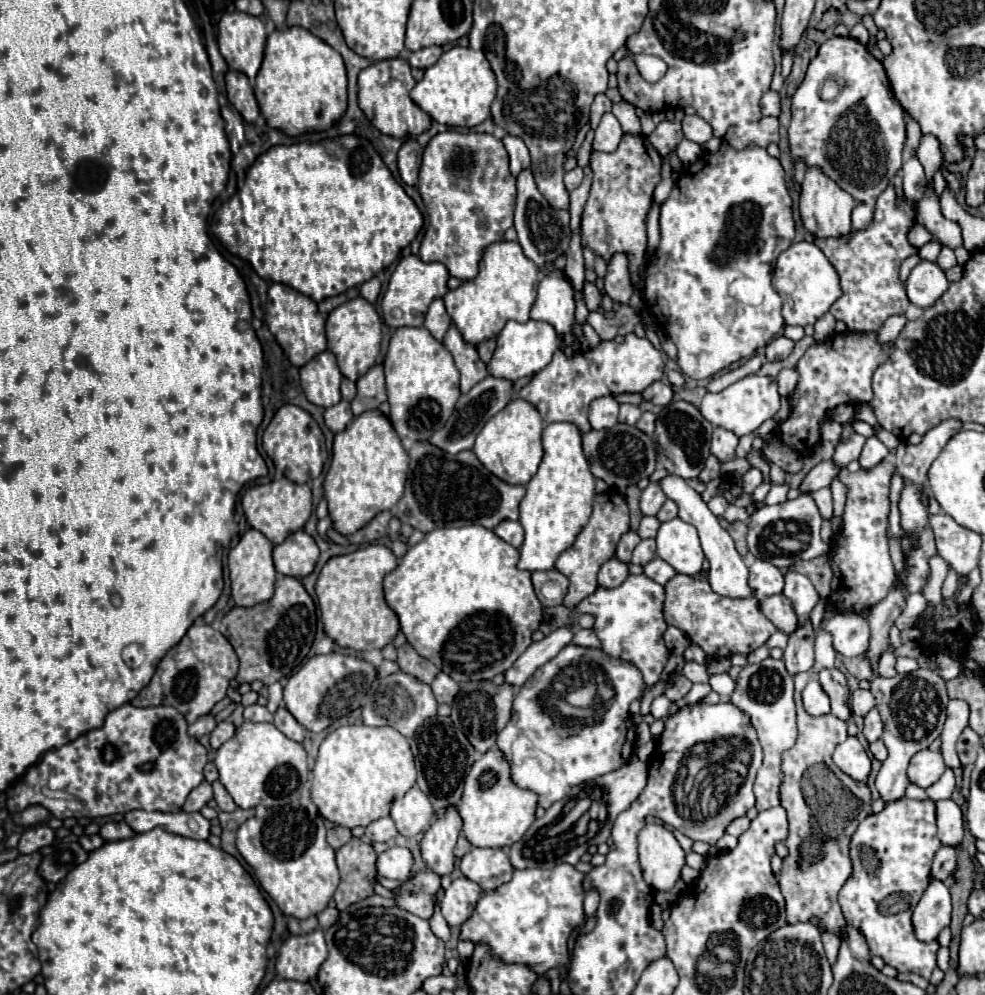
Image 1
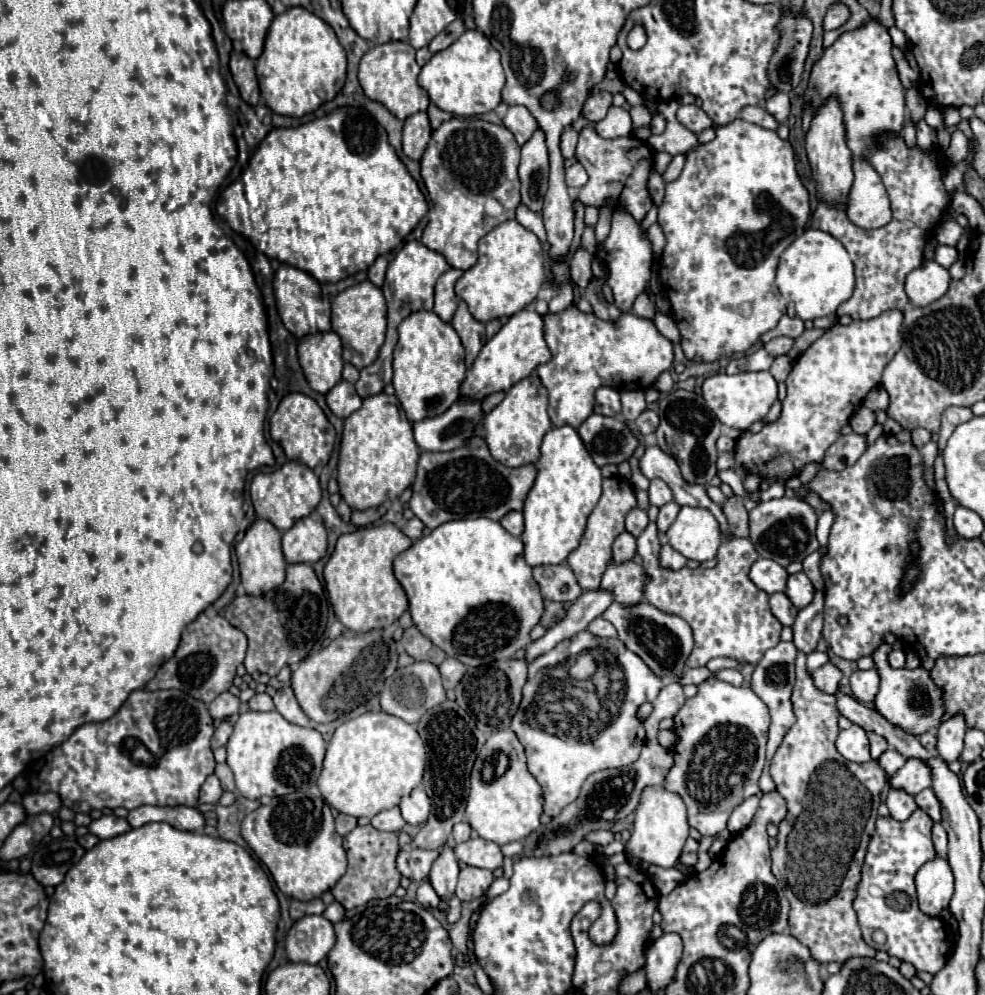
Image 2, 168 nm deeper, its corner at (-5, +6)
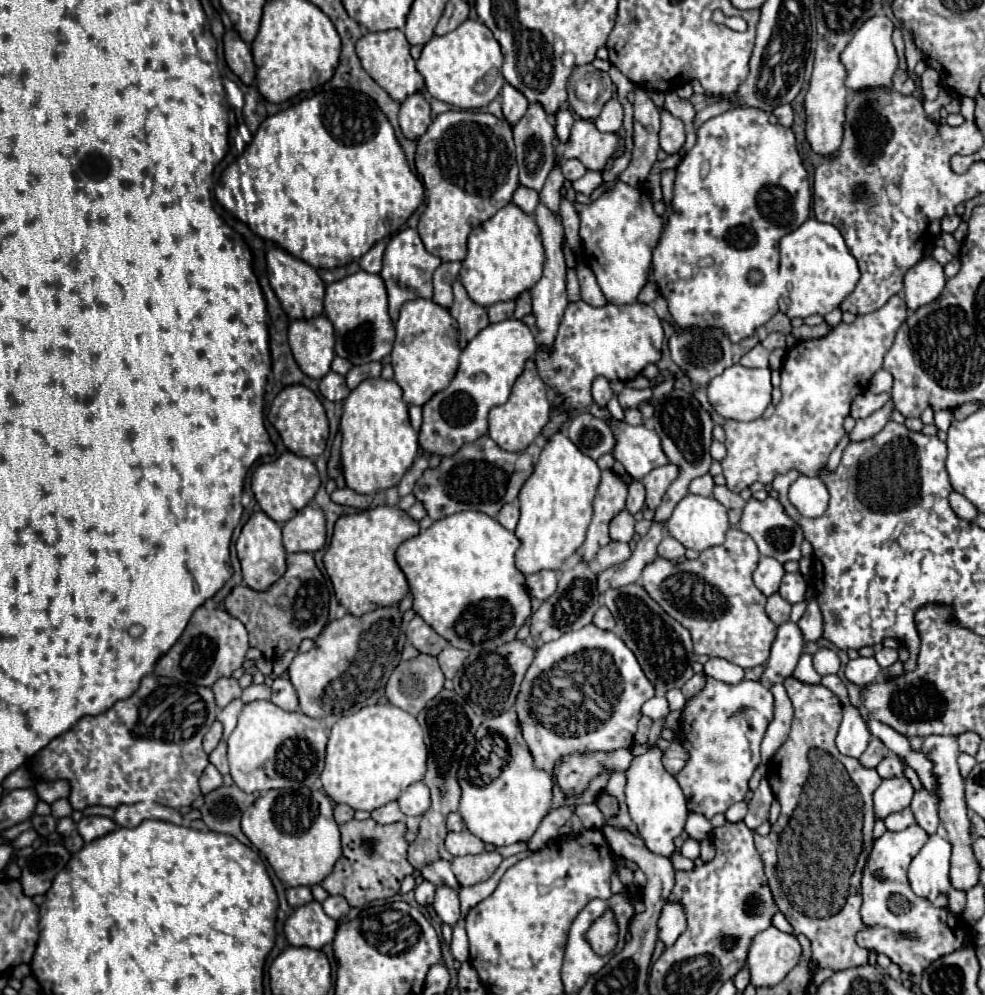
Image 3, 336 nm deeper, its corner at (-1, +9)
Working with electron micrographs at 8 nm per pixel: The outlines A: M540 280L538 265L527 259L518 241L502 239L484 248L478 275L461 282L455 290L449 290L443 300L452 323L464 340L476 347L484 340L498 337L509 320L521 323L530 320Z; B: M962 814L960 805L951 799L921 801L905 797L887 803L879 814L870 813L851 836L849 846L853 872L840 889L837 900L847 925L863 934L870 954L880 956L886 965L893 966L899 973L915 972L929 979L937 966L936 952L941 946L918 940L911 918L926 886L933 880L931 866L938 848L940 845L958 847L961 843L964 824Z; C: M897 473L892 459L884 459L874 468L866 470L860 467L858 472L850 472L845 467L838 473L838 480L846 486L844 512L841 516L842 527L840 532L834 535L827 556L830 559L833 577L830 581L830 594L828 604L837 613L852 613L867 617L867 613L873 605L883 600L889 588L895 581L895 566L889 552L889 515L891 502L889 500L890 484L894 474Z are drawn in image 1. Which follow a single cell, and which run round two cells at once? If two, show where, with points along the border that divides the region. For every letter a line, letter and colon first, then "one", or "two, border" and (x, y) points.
A: one
B: two, border (934, 801), (936, 834), (941, 844)
C: one

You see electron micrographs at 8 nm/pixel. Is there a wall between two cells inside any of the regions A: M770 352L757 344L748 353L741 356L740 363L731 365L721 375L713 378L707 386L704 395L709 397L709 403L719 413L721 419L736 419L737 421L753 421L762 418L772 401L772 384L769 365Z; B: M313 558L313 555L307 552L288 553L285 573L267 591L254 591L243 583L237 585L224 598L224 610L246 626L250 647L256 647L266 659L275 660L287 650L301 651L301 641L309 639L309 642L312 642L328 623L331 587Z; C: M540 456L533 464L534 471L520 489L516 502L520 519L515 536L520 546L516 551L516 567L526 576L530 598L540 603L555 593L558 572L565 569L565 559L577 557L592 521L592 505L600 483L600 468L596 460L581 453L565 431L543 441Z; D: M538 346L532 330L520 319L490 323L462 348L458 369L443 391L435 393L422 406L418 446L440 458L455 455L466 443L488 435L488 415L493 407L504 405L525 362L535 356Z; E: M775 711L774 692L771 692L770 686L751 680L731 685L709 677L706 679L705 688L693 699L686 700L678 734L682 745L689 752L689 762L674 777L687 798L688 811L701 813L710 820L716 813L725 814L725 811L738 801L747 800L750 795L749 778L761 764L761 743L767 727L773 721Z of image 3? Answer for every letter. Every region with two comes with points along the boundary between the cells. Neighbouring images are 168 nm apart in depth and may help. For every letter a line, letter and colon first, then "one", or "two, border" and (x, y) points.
A: two, border (739, 364), (749, 367), (767, 368)
B: one
C: two, border (557, 572), (552, 569), (544, 569), (526, 576)
D: one
E: one

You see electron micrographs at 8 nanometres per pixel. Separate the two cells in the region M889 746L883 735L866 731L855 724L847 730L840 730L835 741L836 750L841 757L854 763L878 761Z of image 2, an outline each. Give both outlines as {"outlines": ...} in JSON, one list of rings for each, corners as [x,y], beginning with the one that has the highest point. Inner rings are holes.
{"outlines":[[[[853,724],[847,730],[840,730],[835,741],[837,752],[848,762],[864,763],[872,761],[868,731]]],[[[868,731],[868,740],[870,742],[870,753],[872,761],[878,761],[881,754],[889,748],[889,744],[883,735],[876,734],[876,732]]]]}

